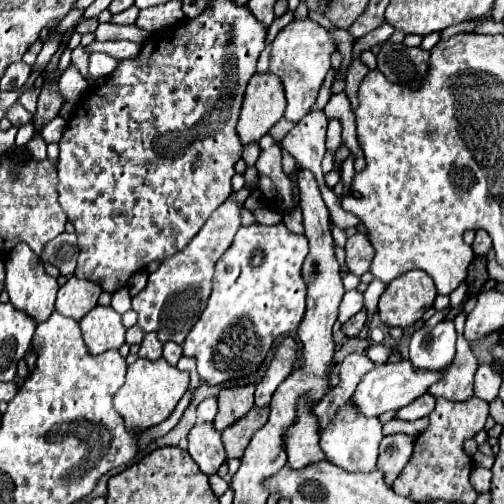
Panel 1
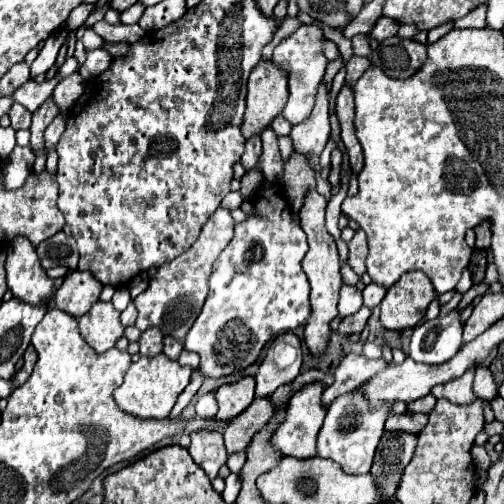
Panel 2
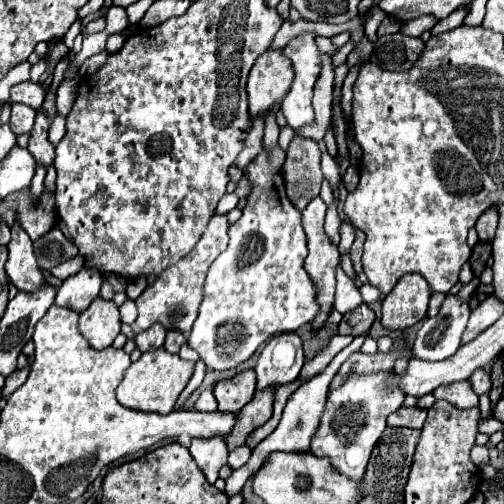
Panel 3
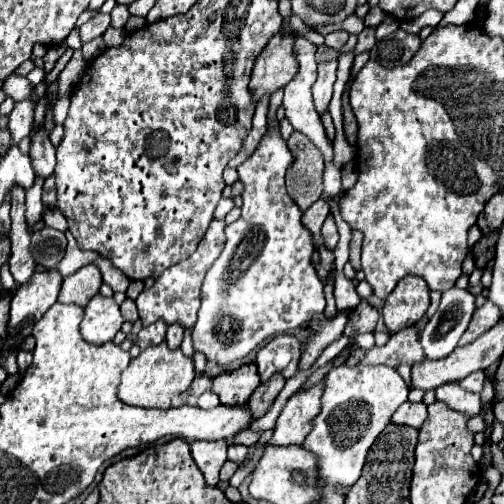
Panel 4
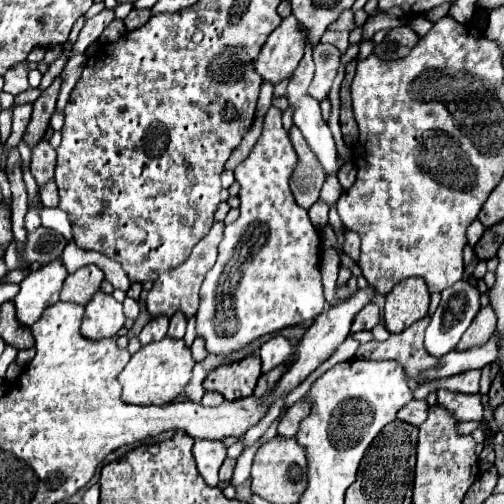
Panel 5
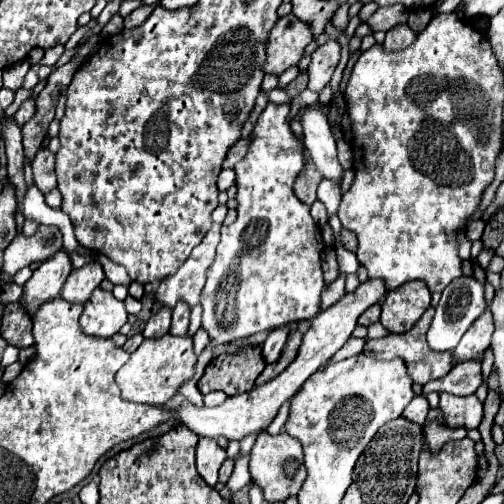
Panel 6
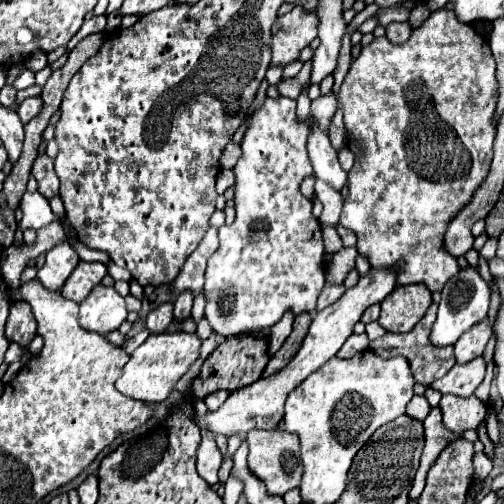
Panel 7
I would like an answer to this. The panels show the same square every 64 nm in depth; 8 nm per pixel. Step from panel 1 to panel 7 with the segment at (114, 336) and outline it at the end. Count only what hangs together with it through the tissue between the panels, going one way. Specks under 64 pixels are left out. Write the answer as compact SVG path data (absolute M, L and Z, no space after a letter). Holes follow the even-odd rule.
M98 284L92 288L86 300L80 302L80 326L88 332L108 334L126 320L124 298L114 286Z

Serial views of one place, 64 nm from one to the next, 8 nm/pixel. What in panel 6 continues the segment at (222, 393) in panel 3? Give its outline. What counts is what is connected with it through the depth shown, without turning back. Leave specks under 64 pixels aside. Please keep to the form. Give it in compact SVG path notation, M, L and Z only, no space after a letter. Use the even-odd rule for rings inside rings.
M240 346L236 352L222 352L206 366L198 390L202 394L222 390L228 396L248 392L264 366L260 346Z

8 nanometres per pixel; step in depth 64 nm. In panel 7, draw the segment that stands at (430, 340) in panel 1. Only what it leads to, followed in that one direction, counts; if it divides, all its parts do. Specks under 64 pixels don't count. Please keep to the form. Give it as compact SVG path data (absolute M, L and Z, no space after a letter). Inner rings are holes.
M472 266L460 268L458 274L454 274L444 284L442 300L440 300L440 308L438 308L438 318L432 328L432 344L436 344L436 346L456 344L456 340L466 330L470 330L474 324L478 324L486 318L488 308L490 308L490 286L486 284L486 280Z

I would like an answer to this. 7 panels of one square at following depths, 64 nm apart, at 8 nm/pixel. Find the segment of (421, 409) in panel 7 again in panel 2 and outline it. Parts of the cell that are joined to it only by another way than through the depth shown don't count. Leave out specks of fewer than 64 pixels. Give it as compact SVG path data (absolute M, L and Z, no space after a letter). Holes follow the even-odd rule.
M402 412L396 416L390 416L386 420L386 430L404 430L404 432L414 432L418 434L428 422L426 414L412 414L412 412Z

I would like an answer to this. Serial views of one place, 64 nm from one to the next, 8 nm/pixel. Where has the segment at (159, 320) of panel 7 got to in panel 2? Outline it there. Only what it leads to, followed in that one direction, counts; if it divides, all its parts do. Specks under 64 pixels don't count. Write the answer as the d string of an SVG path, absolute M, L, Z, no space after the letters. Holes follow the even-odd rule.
M150 328L146 332L140 334L140 356L154 356L154 354L160 354L162 352L162 340L164 340L164 334L160 328Z

